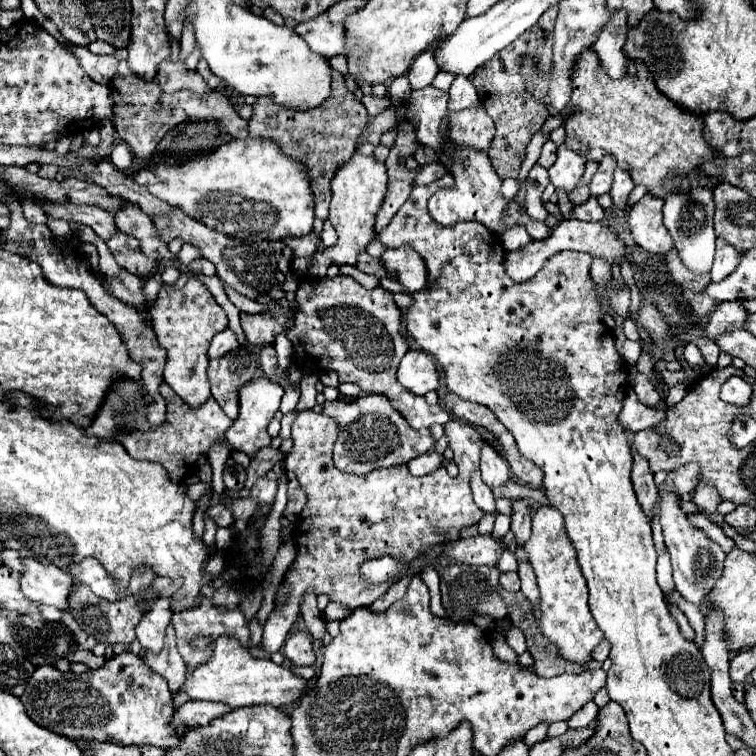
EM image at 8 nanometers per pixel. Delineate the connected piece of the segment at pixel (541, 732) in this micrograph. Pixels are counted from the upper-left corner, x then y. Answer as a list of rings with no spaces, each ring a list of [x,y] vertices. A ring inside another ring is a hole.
[[[539,724],[539,726],[535,726],[533,730],[527,732],[523,742],[527,744],[527,748],[531,748],[535,742],[541,742],[545,738],[545,734],[547,734],[547,724]]]

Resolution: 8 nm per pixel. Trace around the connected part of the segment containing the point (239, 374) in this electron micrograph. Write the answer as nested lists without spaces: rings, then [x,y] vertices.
[[[243,348],[231,350],[223,358],[209,362],[207,376],[211,394],[231,420],[239,416],[239,388],[257,376],[257,368],[257,356]]]

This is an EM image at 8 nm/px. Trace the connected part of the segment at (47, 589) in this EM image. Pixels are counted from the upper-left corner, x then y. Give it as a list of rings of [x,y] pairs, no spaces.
[[[25,558],[25,572],[21,576],[23,594],[37,602],[67,610],[67,598],[73,588],[73,576],[57,566],[45,566],[33,558]]]

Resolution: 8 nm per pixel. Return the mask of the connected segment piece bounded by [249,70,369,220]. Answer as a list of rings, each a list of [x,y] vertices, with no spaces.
[[[335,70],[333,76],[331,96],[321,106],[307,112],[291,112],[275,104],[269,96],[261,96],[253,104],[253,118],[249,120],[249,136],[275,142],[283,154],[307,168],[309,184],[315,196],[315,214],[321,220],[327,218],[331,202],[331,178],[335,176],[335,170],[343,166],[343,162],[347,162],[347,158],[351,158],[355,152],[355,142],[369,118],[365,106],[345,88],[343,76]]]

